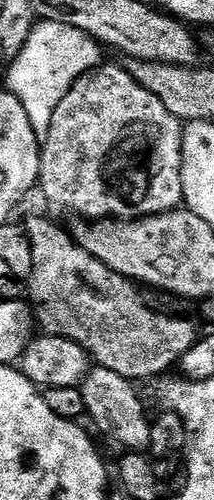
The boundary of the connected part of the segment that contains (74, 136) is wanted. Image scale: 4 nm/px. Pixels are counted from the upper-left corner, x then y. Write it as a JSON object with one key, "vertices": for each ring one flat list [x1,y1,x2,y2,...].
{"vertices":[[100,66,98,69,89,72,89,74,81,76,72,85,71,91,65,93,65,97,61,97,61,101,53,113,53,121,49,125,46,136,41,143,38,190,40,192,43,190,43,195,51,202,53,210,64,211,67,215,79,215,75,217,83,221,102,221,105,219,130,221,144,219,150,215,164,215,170,211,178,211,184,206,183,181,181,179,181,171,183,169,183,129,184,124,180,119,173,113,169,113,169,109,165,109,165,105,161,105,161,101,157,101,157,97,153,97,153,93,149,93,149,89,142,87,127,72,126,66]]}

